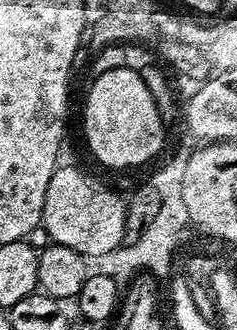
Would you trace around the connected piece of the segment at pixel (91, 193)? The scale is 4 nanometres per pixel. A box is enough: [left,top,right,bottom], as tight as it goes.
[42,165,126,257]

